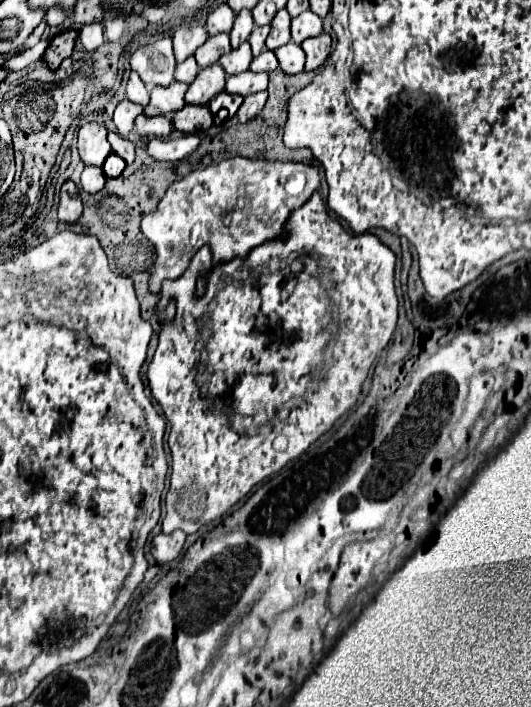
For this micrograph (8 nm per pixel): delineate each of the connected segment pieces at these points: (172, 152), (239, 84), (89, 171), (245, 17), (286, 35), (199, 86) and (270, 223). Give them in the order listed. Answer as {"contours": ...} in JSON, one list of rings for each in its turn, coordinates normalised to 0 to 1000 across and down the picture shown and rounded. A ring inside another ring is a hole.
{"contours":[[[[348,190],[343,195],[286,195],[279,201],[279,218],[301,229],[339,229],[373,212],[377,195],[369,190]]],[[[467,99],[467,102],[444,105],[444,107],[426,113],[426,130],[448,133],[448,136],[467,136],[467,133],[501,127],[501,122],[505,122],[505,105],[501,102],[478,105]]],[[[162,235],[158,243],[154,243],[154,269],[166,272],[166,274],[181,274],[196,266],[200,260],[200,249],[192,243],[192,238],[173,238],[173,235]]],[[[452,17],[444,20],[444,31],[441,31],[441,40],[433,45],[433,59],[437,59],[437,68],[448,68],[456,59],[467,57],[467,51],[475,48],[478,42],[478,25],[475,25],[475,17]]],[[[531,11],[520,25],[512,28],[512,42],[508,42],[508,51],[501,57],[501,68],[505,71],[520,71],[535,62],[546,59],[546,20],[539,11]]],[[[414,91],[392,93],[377,99],[369,113],[358,119],[350,130],[350,147],[388,150],[418,127],[422,127],[422,99],[414,96]]],[[[444,221],[350,246],[313,269],[294,300],[267,308],[267,328],[286,339],[298,359],[282,410],[298,413],[313,393],[339,393],[384,345],[399,351],[407,371],[422,371],[437,368],[437,362],[463,362],[508,337],[531,337],[531,320],[542,303],[565,294],[599,266],[595,233],[508,229],[493,223]],[[554,246],[573,252],[561,277],[539,269],[539,257]]]]}

